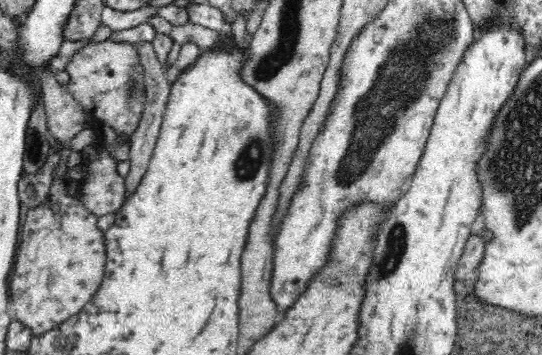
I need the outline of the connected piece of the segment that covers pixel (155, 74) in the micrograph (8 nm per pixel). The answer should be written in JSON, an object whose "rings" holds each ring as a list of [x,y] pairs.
{"rings":[[[138,40],[138,42],[136,42],[134,45],[139,52],[139,59],[141,60],[143,66],[145,82],[144,95],[146,97],[146,102],[140,124],[129,138],[129,161],[131,165],[130,172],[124,177],[124,187],[126,187],[126,194],[124,194],[125,199],[128,199],[136,188],[138,188],[142,177],[146,174],[152,152],[158,139],[158,134],[163,121],[163,114],[171,91],[168,79],[166,79],[166,69],[164,69],[164,64],[162,64],[158,59],[158,55],[156,55],[156,51],[154,51],[154,46],[152,43],[148,42],[147,40]]]}

